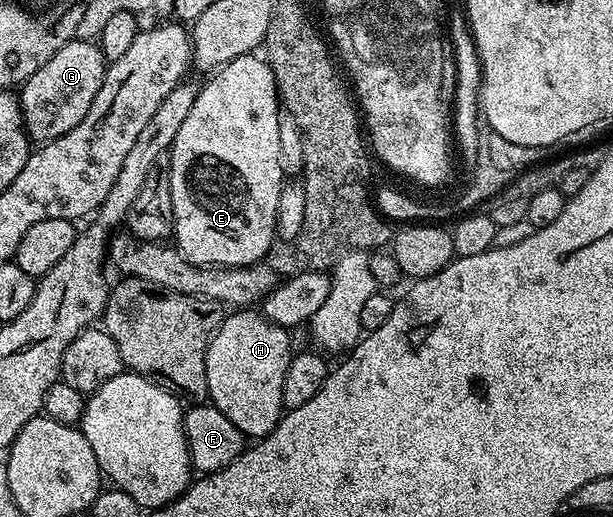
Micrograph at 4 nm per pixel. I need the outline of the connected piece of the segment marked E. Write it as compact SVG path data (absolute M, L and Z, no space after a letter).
M257 53L245 54L232 60L227 66L220 66L209 75L205 83L201 83L196 104L192 104L192 112L180 124L180 132L176 132L176 140L171 144L168 157L170 160L170 187L172 188L172 212L174 213L173 241L178 251L193 266L252 266L263 261L262 258L276 242L278 232L278 209L280 208L280 192L284 185L282 172L282 156L280 154L280 95L278 85L270 63Z

